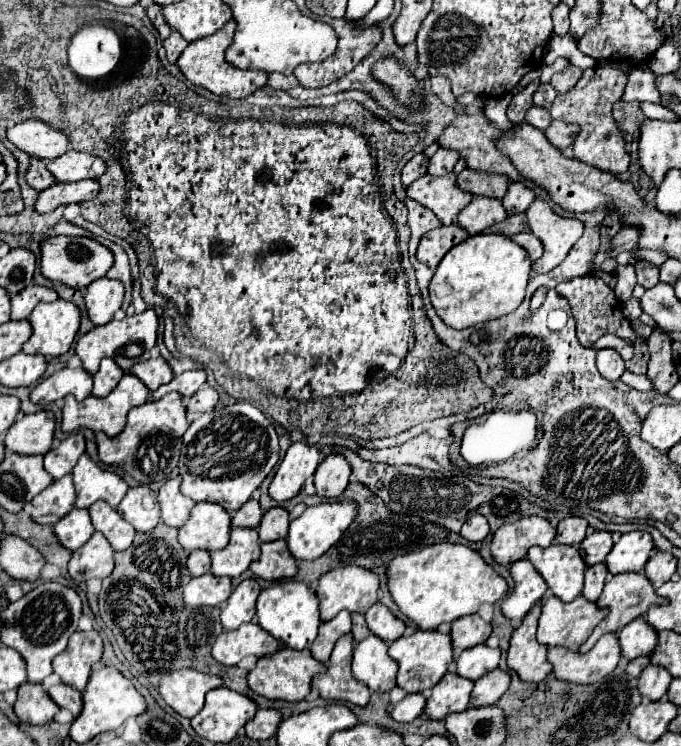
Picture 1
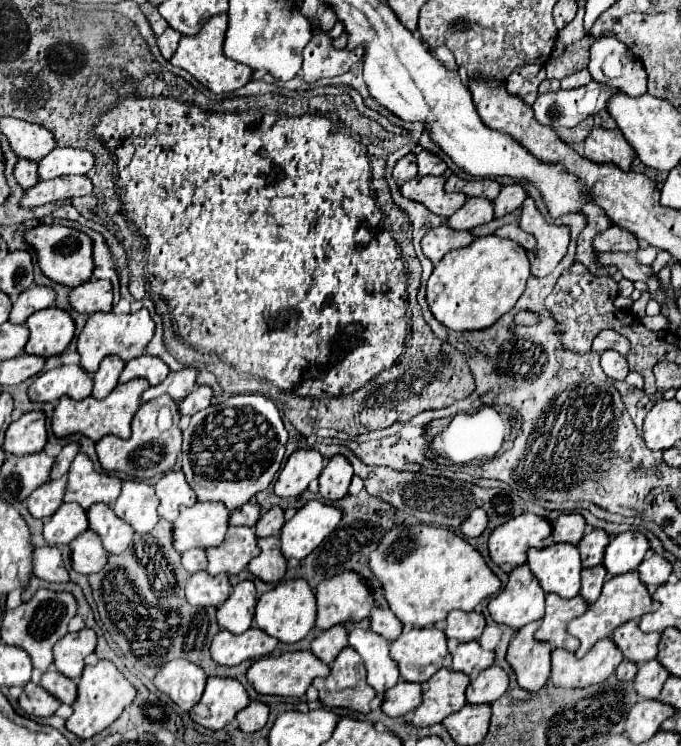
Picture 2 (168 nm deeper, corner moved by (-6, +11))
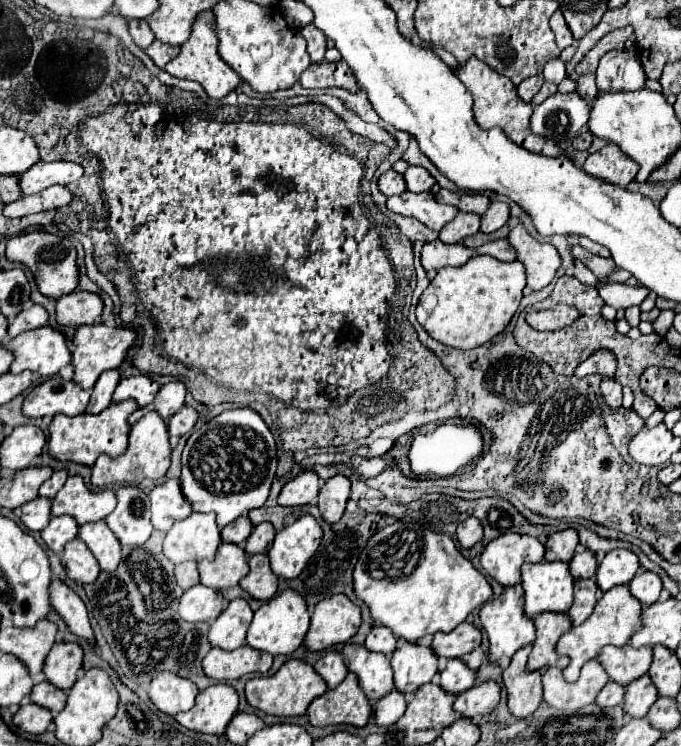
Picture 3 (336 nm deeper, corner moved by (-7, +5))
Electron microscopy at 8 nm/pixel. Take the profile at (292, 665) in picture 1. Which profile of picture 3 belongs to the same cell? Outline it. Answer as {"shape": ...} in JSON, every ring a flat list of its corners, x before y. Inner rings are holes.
{"shape":[[288,659,274,675,252,677,246,683,246,699,252,707,262,709,270,715,304,715,310,701,318,695,324,695,328,685,324,679,314,671,312,665,300,659]]}

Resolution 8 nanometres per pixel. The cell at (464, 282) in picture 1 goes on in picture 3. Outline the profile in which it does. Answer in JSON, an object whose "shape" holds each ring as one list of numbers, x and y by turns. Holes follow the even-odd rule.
{"shape":[[474,255,462,267,444,267,436,273,428,289,420,295,420,303,416,307,416,319,430,333,430,337,448,347,458,347,458,349,478,347,506,329,506,325,510,323,522,301,524,287,526,287,526,275,522,263,518,261,502,263,488,255]]}

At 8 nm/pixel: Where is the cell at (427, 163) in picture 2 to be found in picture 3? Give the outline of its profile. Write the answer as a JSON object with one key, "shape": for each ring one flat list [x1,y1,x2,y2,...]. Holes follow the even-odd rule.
{"shape":[[416,165,408,167,408,171,404,173,404,179,406,179,408,191,414,191,414,193,430,191,436,185,436,179,424,167,416,167]]}

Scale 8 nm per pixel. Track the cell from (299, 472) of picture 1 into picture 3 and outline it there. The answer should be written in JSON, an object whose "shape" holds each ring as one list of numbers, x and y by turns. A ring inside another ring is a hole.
{"shape":[[302,471,300,475,290,479,282,487,278,503,290,505,290,507,306,505,306,503,312,503,316,499,318,491,320,491,320,479,318,479,316,471]]}

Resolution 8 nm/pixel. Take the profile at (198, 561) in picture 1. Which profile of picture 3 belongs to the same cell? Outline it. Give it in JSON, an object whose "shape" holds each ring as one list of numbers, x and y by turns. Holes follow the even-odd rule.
{"shape":[[184,561,184,563,176,565,174,573,176,573,176,581,178,581,178,585,180,585,182,589,188,589,188,587,200,583,198,563,194,563,194,561]]}

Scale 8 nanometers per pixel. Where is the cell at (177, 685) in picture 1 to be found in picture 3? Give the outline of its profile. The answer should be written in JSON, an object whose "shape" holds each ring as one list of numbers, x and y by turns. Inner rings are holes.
{"shape":[[162,671,162,675,156,675,152,679,148,695,162,713,176,715,194,707,198,687,190,683,190,679,182,679,180,675,174,675,170,671]]}

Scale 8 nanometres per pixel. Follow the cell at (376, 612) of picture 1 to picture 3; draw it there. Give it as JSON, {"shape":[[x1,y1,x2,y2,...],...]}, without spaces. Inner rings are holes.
{"shape":[[376,623,370,631,370,635,366,637,366,643,364,643,370,651,376,651,376,653,384,653,384,655,392,655,394,649,396,649,396,637,390,629,382,627,380,623]]}

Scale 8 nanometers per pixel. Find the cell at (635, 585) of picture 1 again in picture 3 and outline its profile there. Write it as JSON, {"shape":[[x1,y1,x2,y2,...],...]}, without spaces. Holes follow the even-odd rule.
{"shape":[[616,585,610,591,602,593,602,597,596,603,594,613,582,625,572,627,568,633,564,633,558,641,558,645,556,645,558,655,570,657,570,665,564,669,564,679,576,681,582,665,588,659,598,657,602,647,606,647,606,645,626,645,638,629,642,629,642,605,638,603,638,599,634,599,630,595,628,585]]}

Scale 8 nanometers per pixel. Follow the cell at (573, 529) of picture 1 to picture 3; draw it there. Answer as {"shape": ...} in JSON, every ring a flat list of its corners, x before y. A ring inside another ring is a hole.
{"shape":[[574,527,562,529,558,533,552,533,546,541,546,555,548,561,570,561,578,549,578,531]]}

